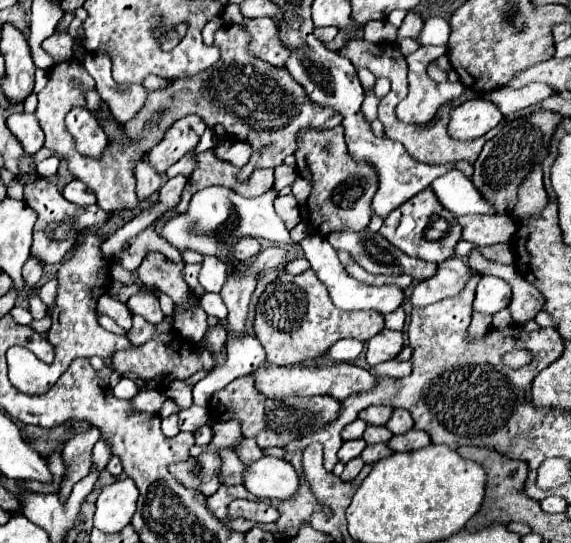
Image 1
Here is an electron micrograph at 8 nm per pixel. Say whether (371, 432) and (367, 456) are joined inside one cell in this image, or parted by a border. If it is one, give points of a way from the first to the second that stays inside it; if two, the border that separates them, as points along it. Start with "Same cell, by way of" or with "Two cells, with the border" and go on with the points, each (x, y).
Two cells, with the border (367, 445), (379, 443), (387, 444)

